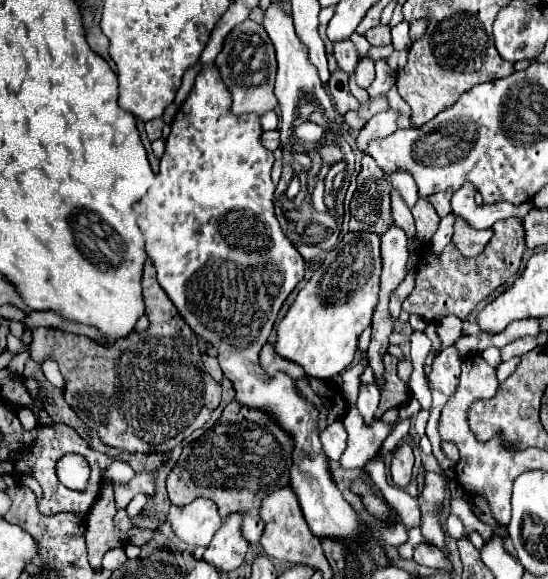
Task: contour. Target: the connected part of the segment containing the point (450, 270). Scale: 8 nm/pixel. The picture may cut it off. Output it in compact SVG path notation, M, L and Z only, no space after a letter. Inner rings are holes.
M506 219L494 223L494 237L484 249L484 255L478 259L466 259L454 243L450 243L440 257L432 257L428 245L422 247L422 263L418 265L418 281L414 291L402 303L402 309L408 313L420 315L426 323L440 323L448 315L456 315L462 321L476 309L480 301L484 301L492 291L496 291L502 283L514 277L522 265L522 255L526 251L522 221Z

